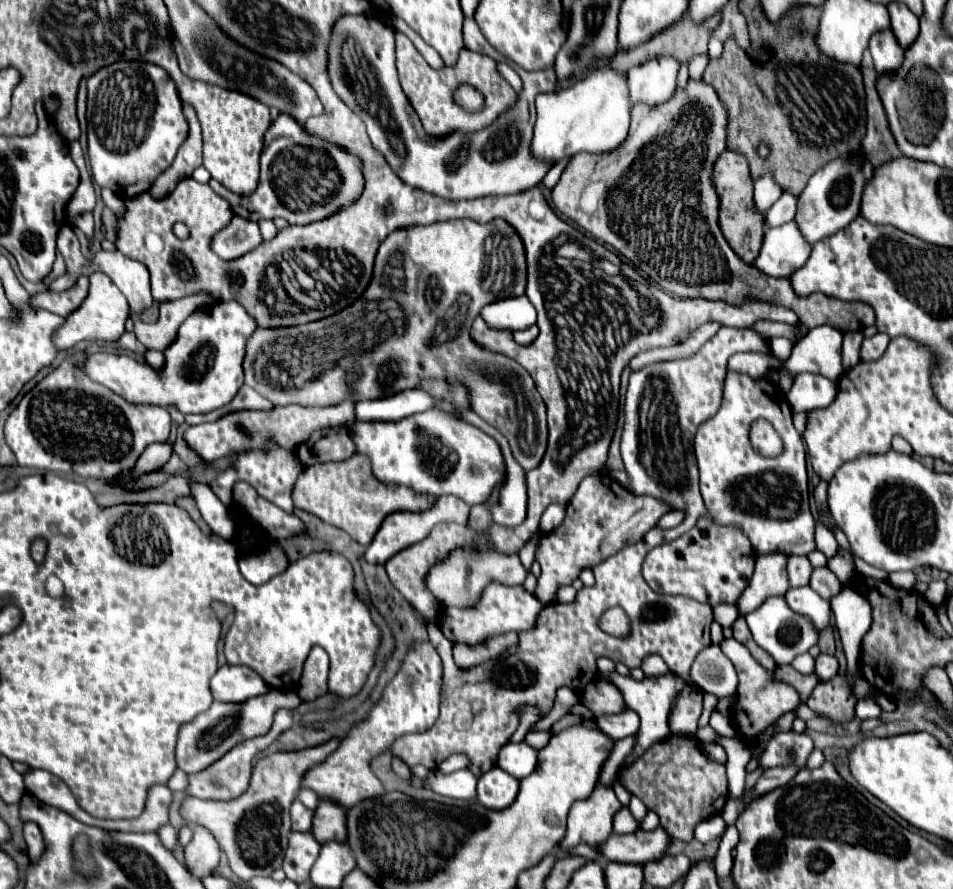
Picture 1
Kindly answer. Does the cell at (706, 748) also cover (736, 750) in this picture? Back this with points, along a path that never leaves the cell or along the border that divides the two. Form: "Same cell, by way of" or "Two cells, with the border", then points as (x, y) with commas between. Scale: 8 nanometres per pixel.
Two cells, with the border (714, 742), (716, 744), (722, 745), (723, 749), (725, 749), (727, 753), (726, 764)

